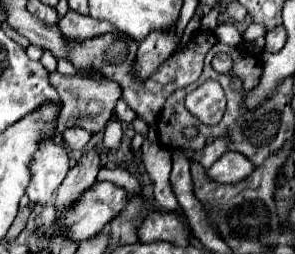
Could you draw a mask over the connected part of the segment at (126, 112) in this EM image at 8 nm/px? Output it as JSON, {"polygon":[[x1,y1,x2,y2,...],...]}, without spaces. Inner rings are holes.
{"polygon":[[120,98,116,104,116,107,114,109,115,114,117,113,117,117,127,123,131,124,133,120,137,117,137,114,126,104,126,102,123,102,124,100]]}

